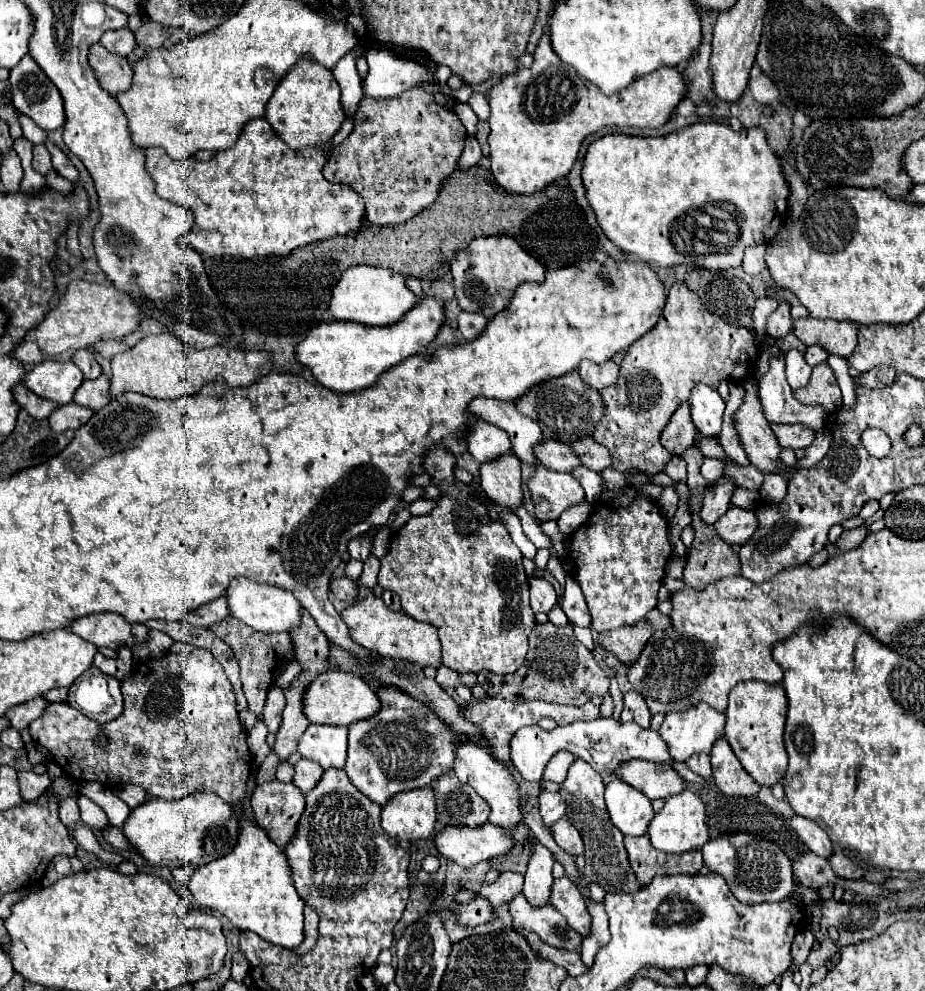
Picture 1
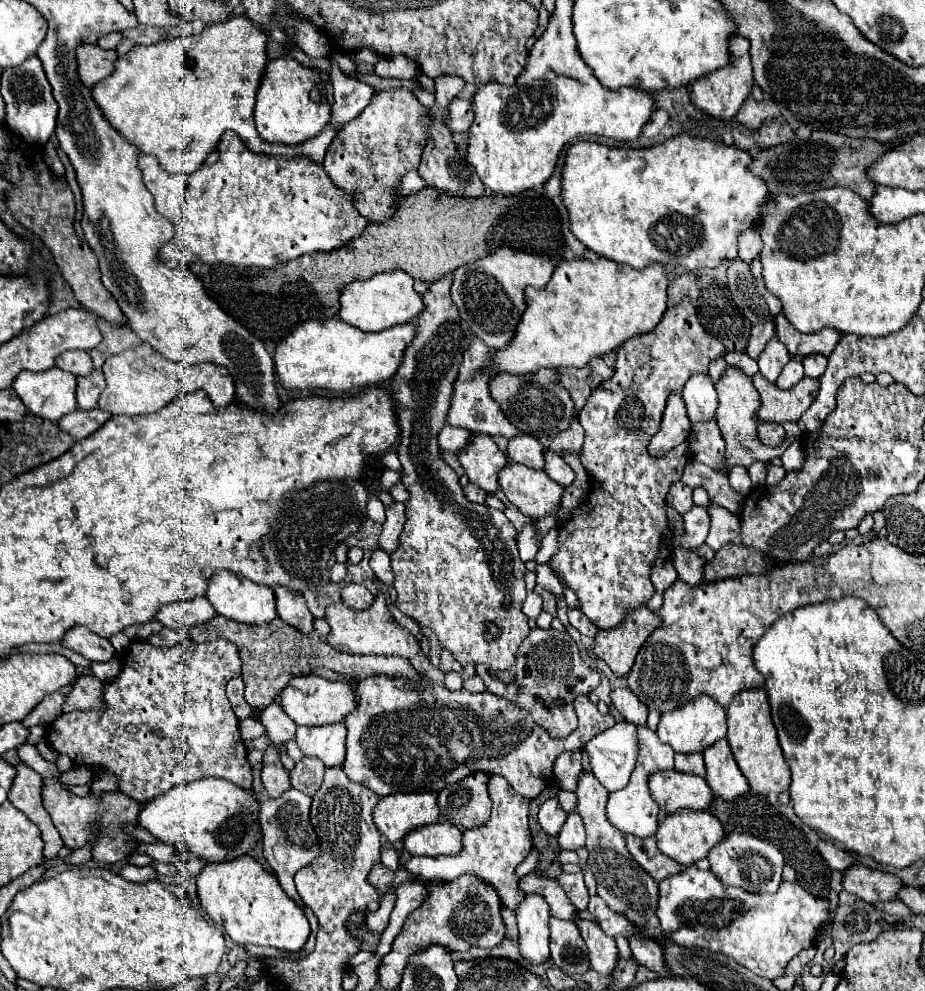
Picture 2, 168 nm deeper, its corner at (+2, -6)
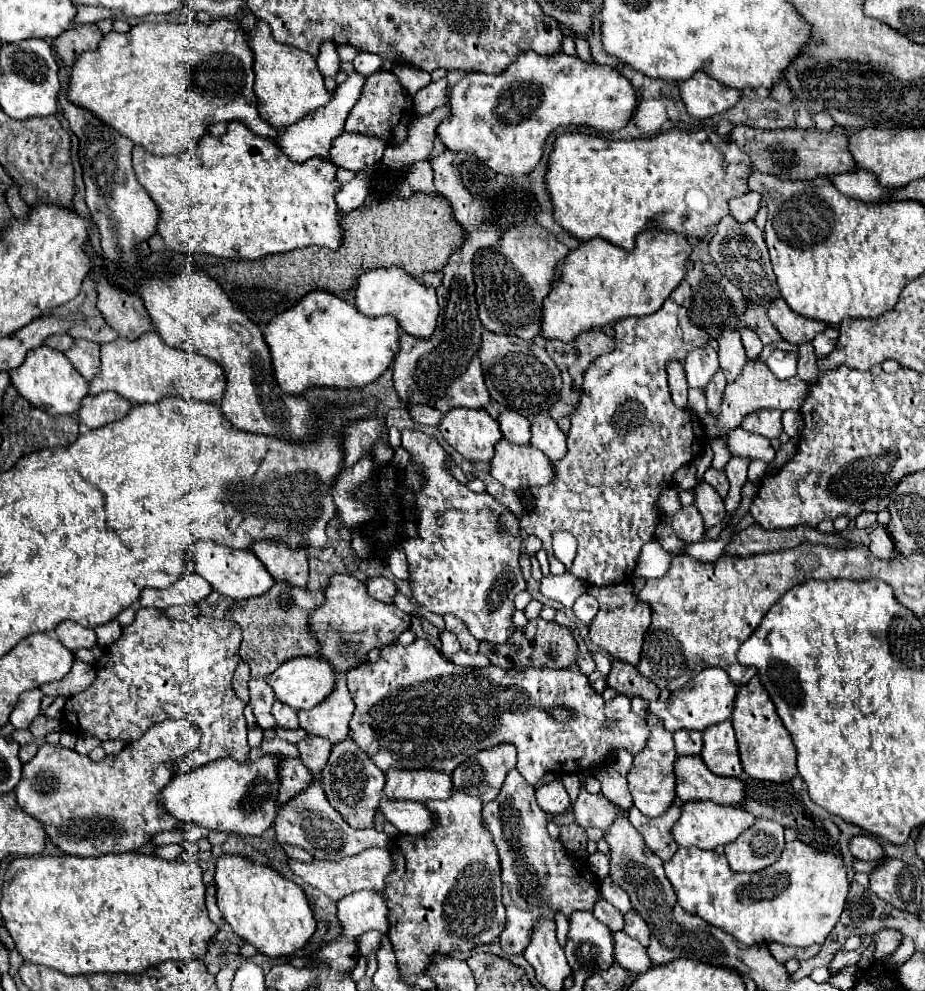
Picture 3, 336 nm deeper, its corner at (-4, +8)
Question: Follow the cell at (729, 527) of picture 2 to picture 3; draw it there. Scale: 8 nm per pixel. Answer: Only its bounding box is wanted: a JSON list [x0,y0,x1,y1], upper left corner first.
[695,482,727,528]

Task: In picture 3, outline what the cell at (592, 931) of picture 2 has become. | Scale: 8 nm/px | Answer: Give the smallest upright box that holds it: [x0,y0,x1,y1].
[613,932,651,972]

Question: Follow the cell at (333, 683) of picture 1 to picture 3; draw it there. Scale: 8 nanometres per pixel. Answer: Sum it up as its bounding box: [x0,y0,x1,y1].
[267,656,335,710]

